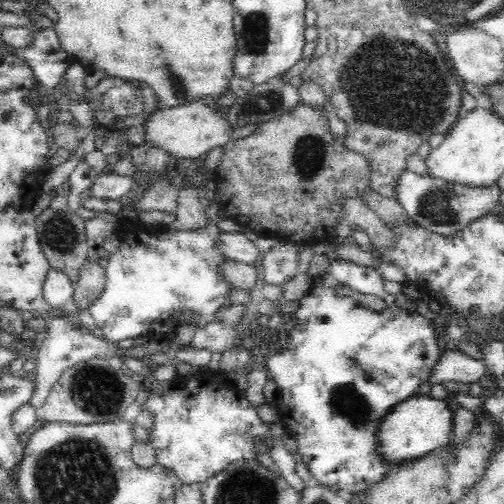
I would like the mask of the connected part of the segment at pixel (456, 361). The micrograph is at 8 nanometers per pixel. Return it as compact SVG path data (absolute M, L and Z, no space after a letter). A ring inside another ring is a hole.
M448 350L440 357L429 382L443 384L446 380L453 380L460 384L477 386L478 380L486 371L487 366L482 359L474 359L462 352Z

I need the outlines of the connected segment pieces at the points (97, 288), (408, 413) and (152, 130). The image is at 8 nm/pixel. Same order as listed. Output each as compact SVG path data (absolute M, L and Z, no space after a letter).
M86 263L79 272L73 293L74 306L79 310L90 310L92 304L102 295L105 288L106 273L96 263Z
M417 394L401 402L388 417L383 418L379 442L382 442L383 454L391 462L417 461L448 447L452 440L452 410L448 398L436 399L430 394Z
M203 99L174 107L159 107L159 110L149 116L146 123L146 140L154 141L173 158L180 159L196 159L216 147L224 147L232 140L234 130L227 114L223 116L220 112L216 112L214 105Z

